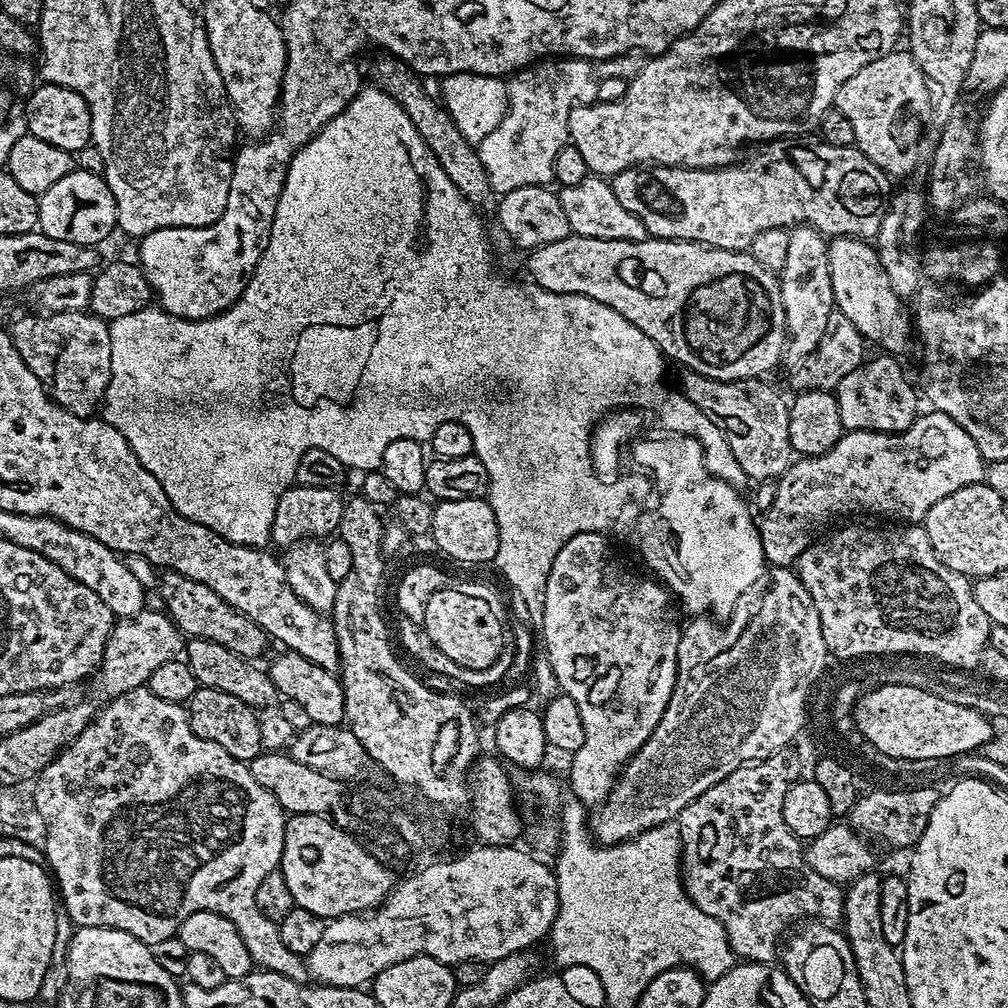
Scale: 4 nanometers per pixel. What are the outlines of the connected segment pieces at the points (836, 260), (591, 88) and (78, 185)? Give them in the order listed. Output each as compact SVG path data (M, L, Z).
M837 236L828 245L830 260L830 286L834 286L836 308L864 336L869 345L877 344L877 349L888 354L901 354L914 340L914 324L910 312L904 309L905 301L890 286L882 262L878 262L875 247L869 241L857 240L854 236Z
M575 58L537 60L507 81L508 113L478 145L482 166L486 166L490 186L496 193L518 190L522 186L548 186L553 183L554 158L558 158L558 150L569 143L570 114L578 98L588 102L596 100L597 83L593 65Z
M74 170L66 174L66 178L54 182L54 186L50 186L50 190L43 192L38 199L38 228L50 238L58 238L62 242L100 246L100 243L111 234L112 228L114 232L117 227L114 194L108 189L108 183L103 175Z

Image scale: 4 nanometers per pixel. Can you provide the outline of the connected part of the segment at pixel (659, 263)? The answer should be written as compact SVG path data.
M575 234L562 238L562 242L550 242L540 248L533 248L527 253L528 272L531 283L537 288L545 288L548 292L558 294L582 294L586 298L594 298L610 310L618 310L622 318L626 318L646 338L650 338L664 353L669 361L677 360L681 369L689 368L706 378L715 380L755 380L763 377L763 372L768 372L776 363L781 363L788 338L788 327L786 326L786 314L782 306L782 294L780 293L780 282L777 273L766 270L754 262L754 258L746 250L743 252L731 252L721 248L711 248L709 244L691 244L689 240L678 240L675 242L661 242L655 238L647 240L603 240L602 238L586 238Z

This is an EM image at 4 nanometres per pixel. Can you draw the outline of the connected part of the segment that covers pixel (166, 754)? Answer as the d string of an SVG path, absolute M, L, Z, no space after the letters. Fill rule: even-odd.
M147 686L135 688L126 694L122 694L118 698L108 701L107 704L103 705L103 707L97 711L91 722L84 727L82 734L78 734L76 740L73 740L60 755L55 756L55 758L40 771L40 775L36 777L34 783L36 785L38 810L42 813L42 819L46 822L46 842L43 846L46 864L50 869L51 875L54 877L55 883L58 885L58 896L62 901L62 906L69 912L69 916L76 928L113 928L114 930L122 930L126 934L134 934L134 938L138 938L143 944L151 946L162 942L166 938L177 935L182 926L182 922L186 918L190 918L190 914L194 914L195 912L213 912L214 914L222 914L226 918L230 918L230 922L234 922L234 926L238 926L238 934L242 934L242 942L246 942L246 950L250 950L250 958L257 969L273 972L274 974L282 974L286 978L301 982L309 979L305 957L294 954L294 950L288 949L288 947L282 943L279 923L270 918L266 918L266 914L262 914L262 910L258 910L258 898L256 897L256 891L258 890L258 885L262 882L262 878L266 878L266 874L270 874L279 869L282 850L284 849L285 810L282 805L276 801L274 794L270 794L270 790L262 790L262 786L258 786L258 782L254 782L254 774L250 774L250 770L245 761L235 760L230 754L226 754L226 750L222 750L222 746L218 746L218 742L206 742L206 738L198 738L198 734L194 734L194 730L188 721L187 707L185 707L184 704L166 702L166 698L158 698L158 694L154 694Z

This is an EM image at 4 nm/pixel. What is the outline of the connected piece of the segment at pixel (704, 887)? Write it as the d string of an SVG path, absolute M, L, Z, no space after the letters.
M792 746L779 748L765 760L734 770L734 774L722 778L722 782L694 798L678 817L680 878L684 893L698 910L702 910L702 914L710 914L710 918L722 922L722 930L726 930L726 938L737 958L753 964L772 964L775 956L777 959L778 945L787 924L795 925L805 918L836 922L844 915L845 889L811 869L805 860L801 841L786 826L786 818L782 818L786 790L802 776L800 756L794 749Z

